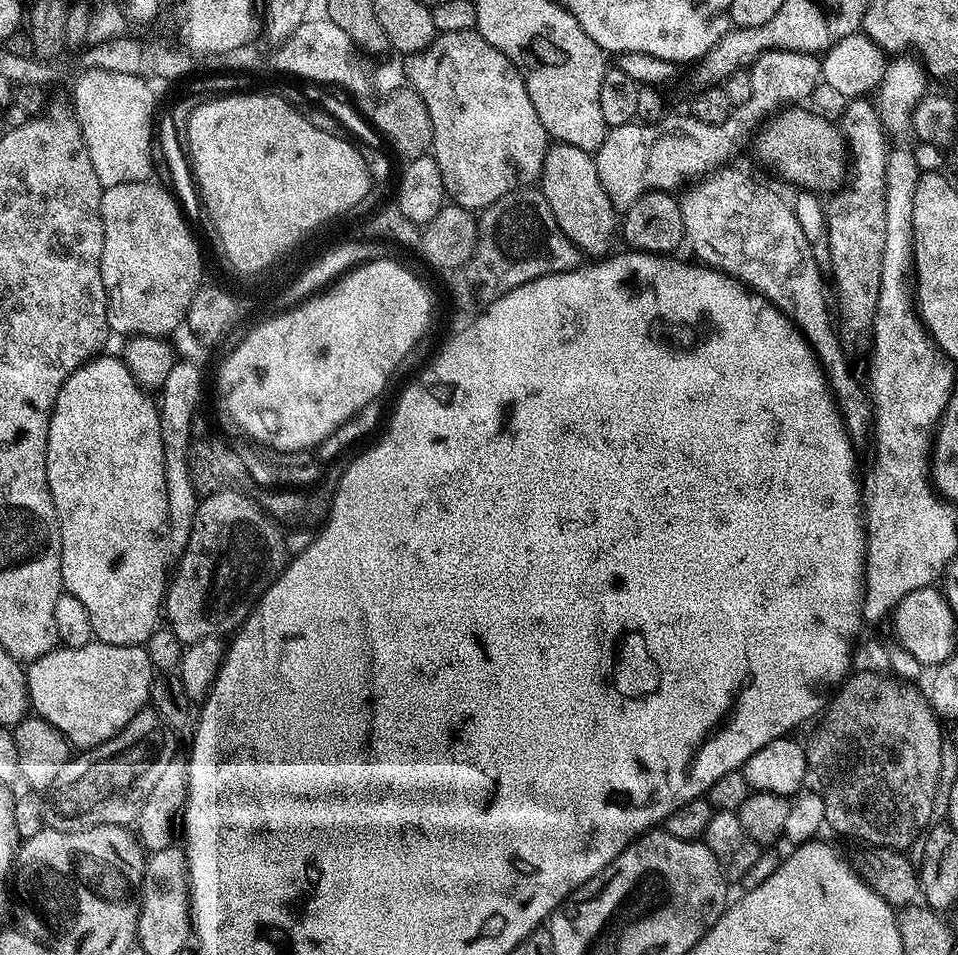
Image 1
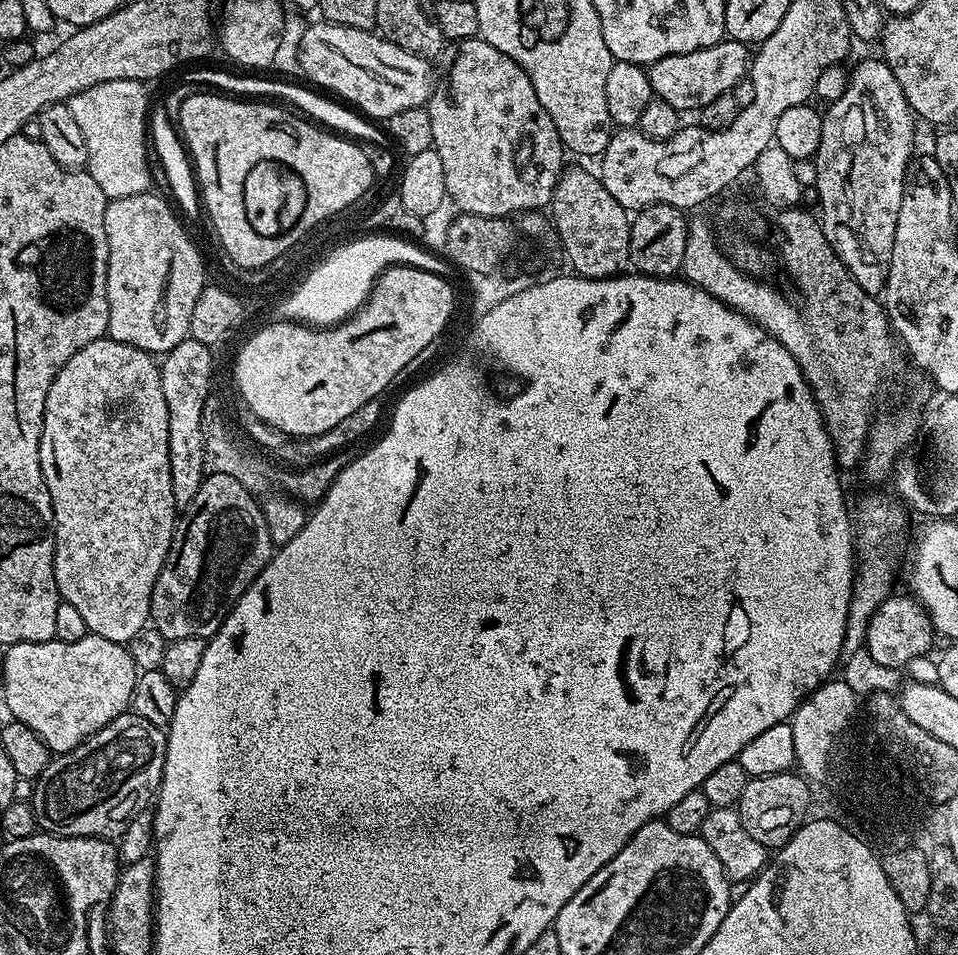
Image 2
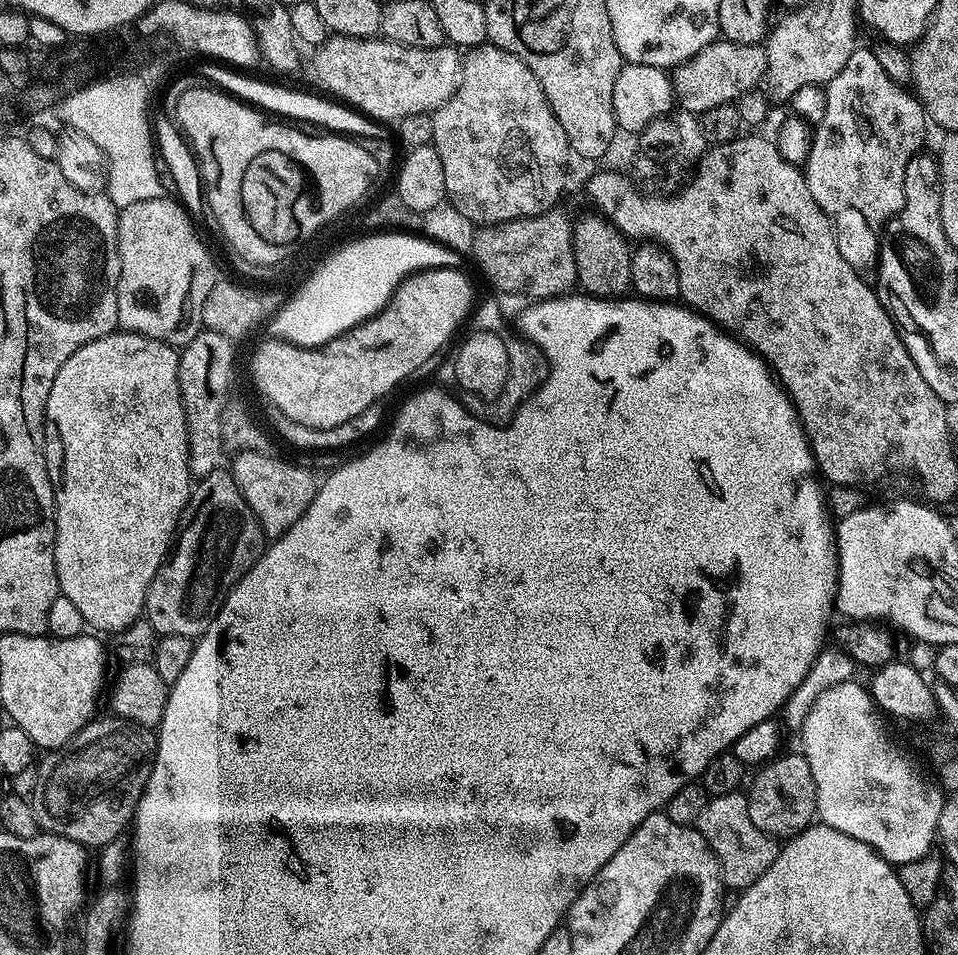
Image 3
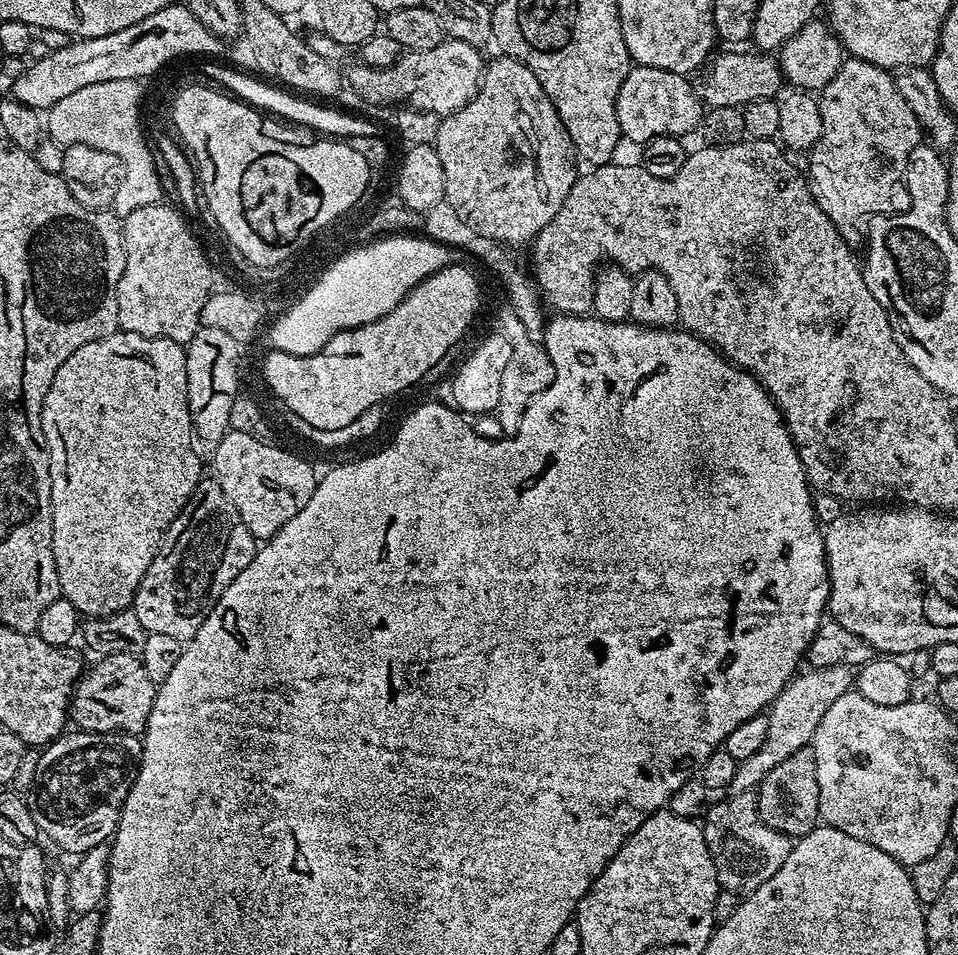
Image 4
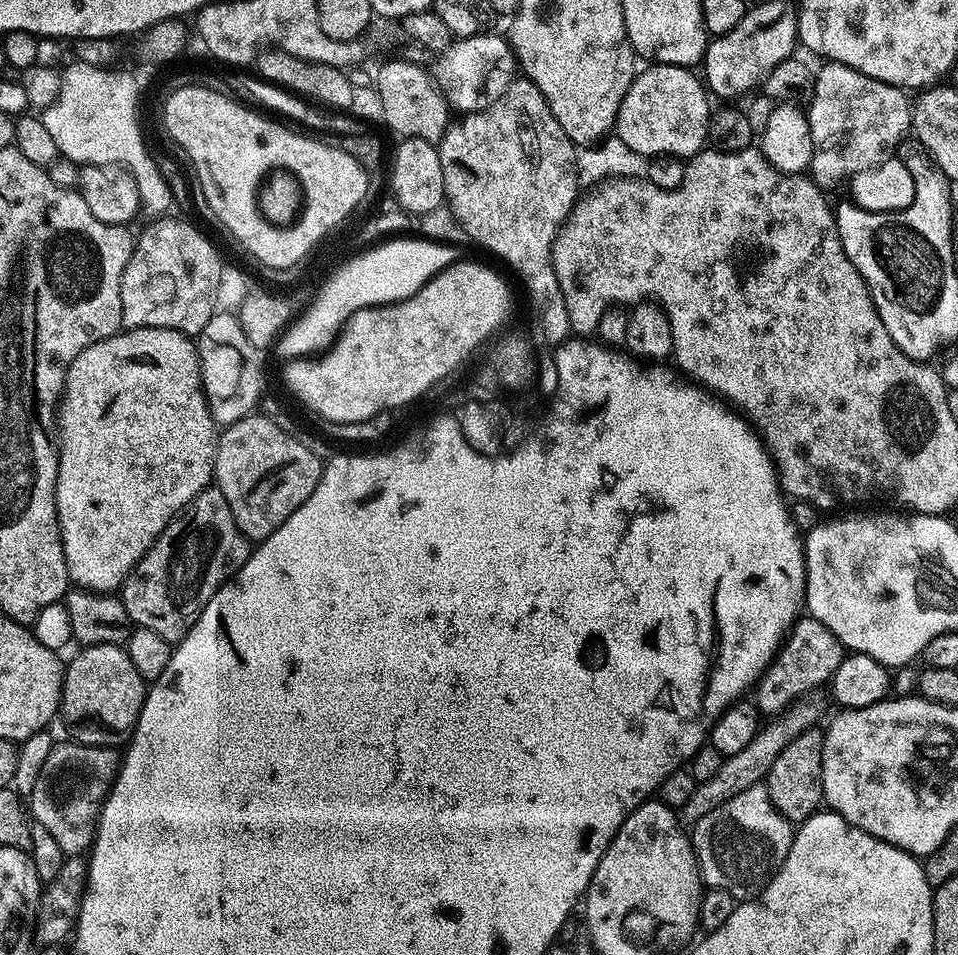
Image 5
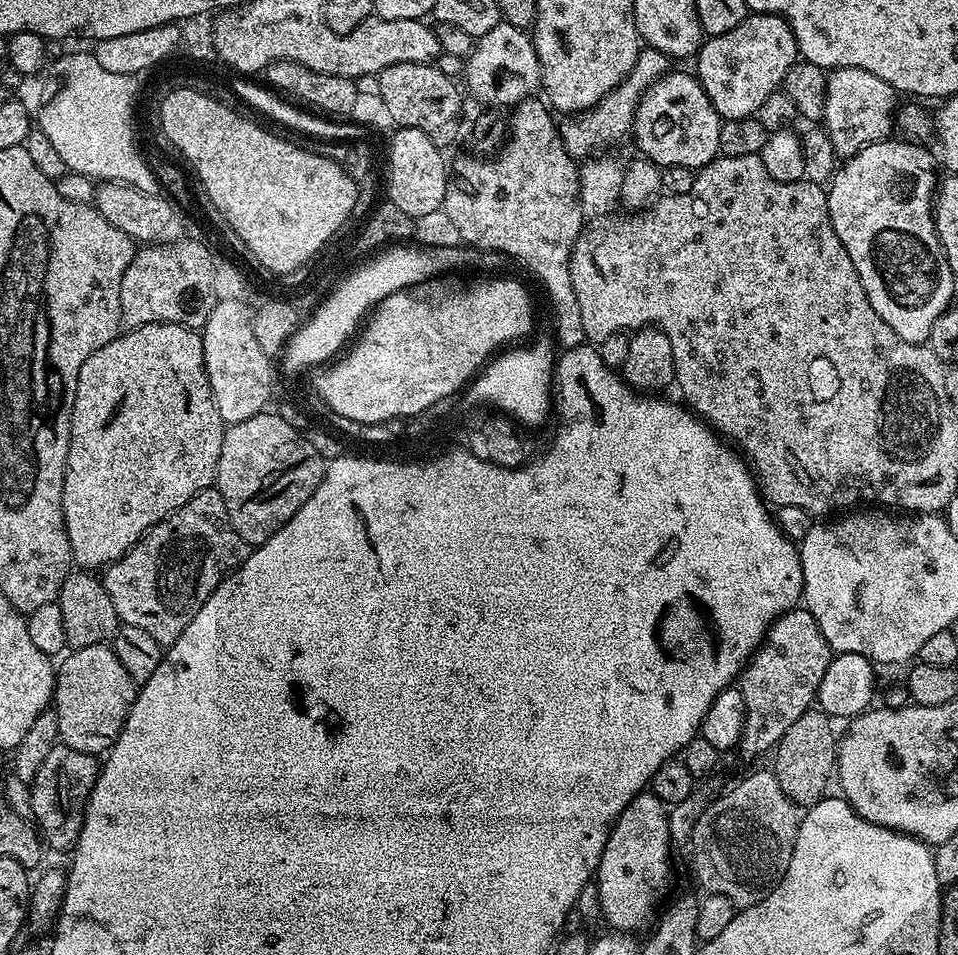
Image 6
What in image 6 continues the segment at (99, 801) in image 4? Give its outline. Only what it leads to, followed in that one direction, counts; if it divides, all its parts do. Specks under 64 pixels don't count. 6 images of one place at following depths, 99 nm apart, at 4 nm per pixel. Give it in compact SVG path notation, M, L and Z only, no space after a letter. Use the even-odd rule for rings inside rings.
M63 746L50 750L45 762L39 767L37 776L30 783L32 820L43 843L49 849L57 848L60 852L66 851L65 853L75 849L76 839L79 838L84 825L84 811L96 785L96 779L100 777L101 767L101 761L95 755Z

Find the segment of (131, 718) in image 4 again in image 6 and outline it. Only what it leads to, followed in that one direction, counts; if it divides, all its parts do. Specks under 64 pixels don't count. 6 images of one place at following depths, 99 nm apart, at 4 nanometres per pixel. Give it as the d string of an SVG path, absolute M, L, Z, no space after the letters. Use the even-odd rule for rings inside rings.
M105 643L73 649L68 655L63 657L65 660L61 665L59 663L56 689L53 692L52 706L56 713L59 741L63 747L100 756L112 748L113 742L121 733L125 718L127 718L133 702L136 701L138 685L118 661L116 652Z

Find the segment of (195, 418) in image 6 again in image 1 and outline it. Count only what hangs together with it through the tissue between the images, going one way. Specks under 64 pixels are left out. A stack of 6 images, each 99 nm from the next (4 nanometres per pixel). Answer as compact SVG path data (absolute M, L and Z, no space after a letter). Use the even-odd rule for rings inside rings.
M97 354L80 368L74 369L66 382L58 390L52 407L52 417L48 427L46 442L46 478L52 501L58 514L60 527L60 569L62 570L63 591L78 598L90 613L93 637L101 644L114 646L147 645L150 634L162 620L162 609L168 581L170 579L170 553L168 550L168 507L166 506L166 470L162 454L162 430L160 429L160 409L157 401L150 397L149 389L136 380L128 365L119 355Z

